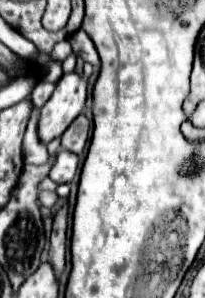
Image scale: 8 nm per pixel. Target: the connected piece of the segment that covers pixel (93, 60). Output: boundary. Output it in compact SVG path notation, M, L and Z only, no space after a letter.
M81 29L81 31L75 31L71 37L69 37L69 43L73 45L73 53L77 57L81 57L83 61L91 63L95 69L101 67L101 61L99 61L99 53L95 49L95 43L89 39L89 35Z

